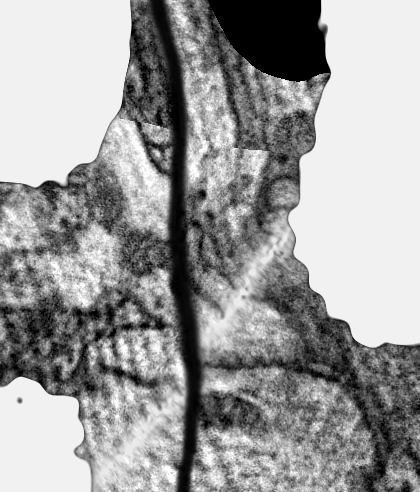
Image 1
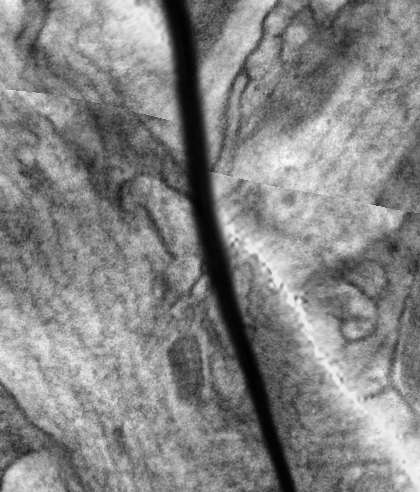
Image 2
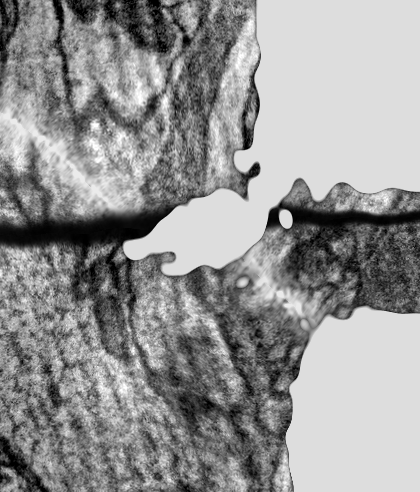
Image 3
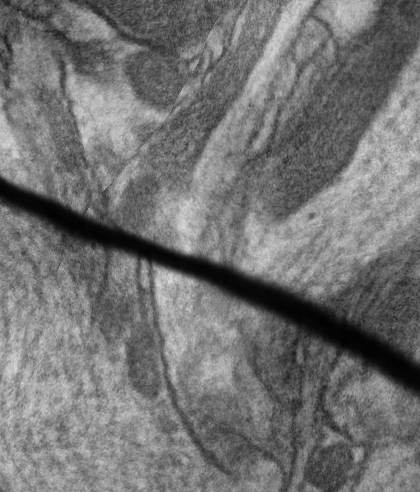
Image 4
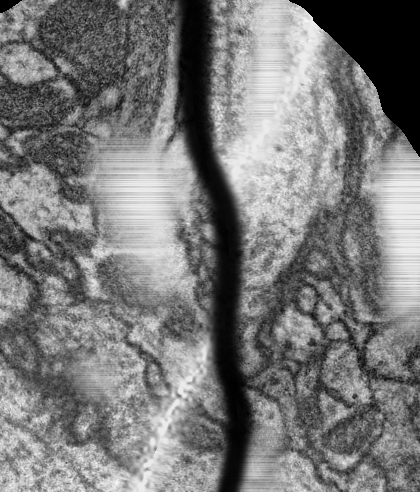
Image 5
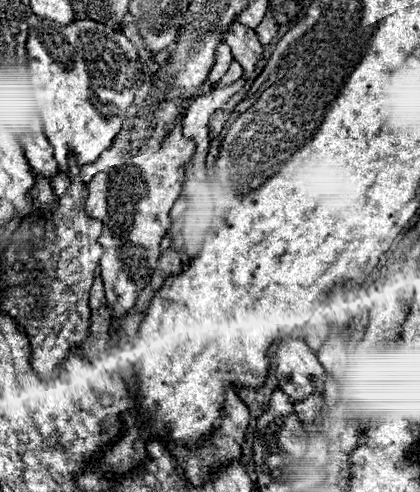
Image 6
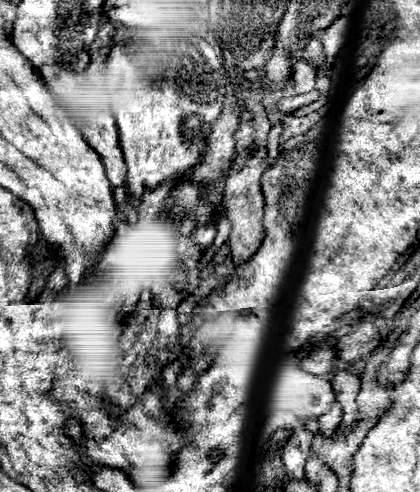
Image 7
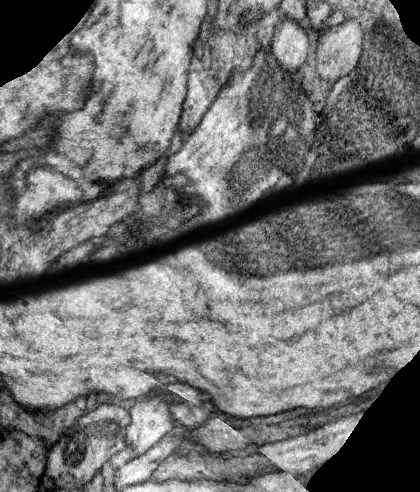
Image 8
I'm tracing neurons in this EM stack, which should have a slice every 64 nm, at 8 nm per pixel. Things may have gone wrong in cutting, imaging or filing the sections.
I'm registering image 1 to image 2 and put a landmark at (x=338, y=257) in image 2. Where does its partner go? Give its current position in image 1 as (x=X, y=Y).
(x=256, y=196)

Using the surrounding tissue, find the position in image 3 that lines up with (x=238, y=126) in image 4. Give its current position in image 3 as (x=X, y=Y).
(x=229, y=108)

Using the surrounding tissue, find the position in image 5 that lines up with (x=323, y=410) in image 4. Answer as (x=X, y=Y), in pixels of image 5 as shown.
(x=326, y=391)

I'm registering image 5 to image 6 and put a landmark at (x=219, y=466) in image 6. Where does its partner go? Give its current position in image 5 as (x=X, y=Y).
(x=283, y=466)

